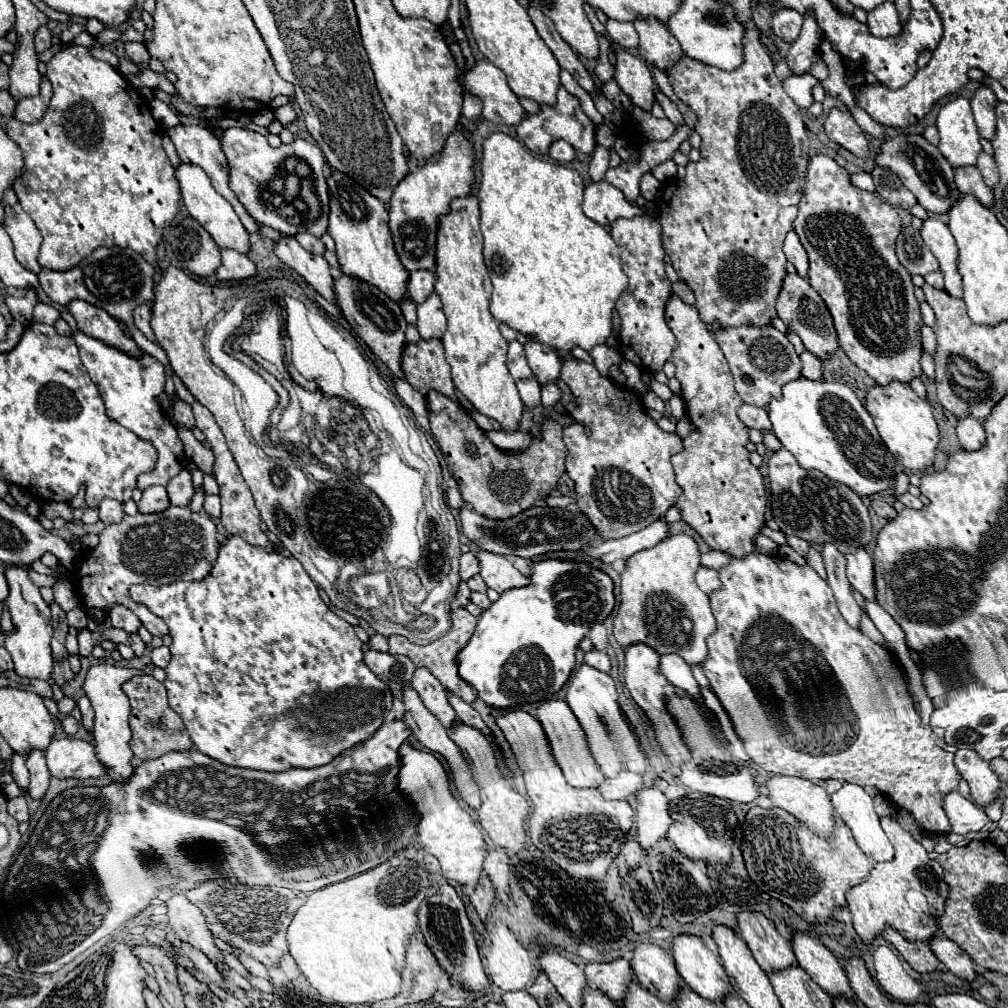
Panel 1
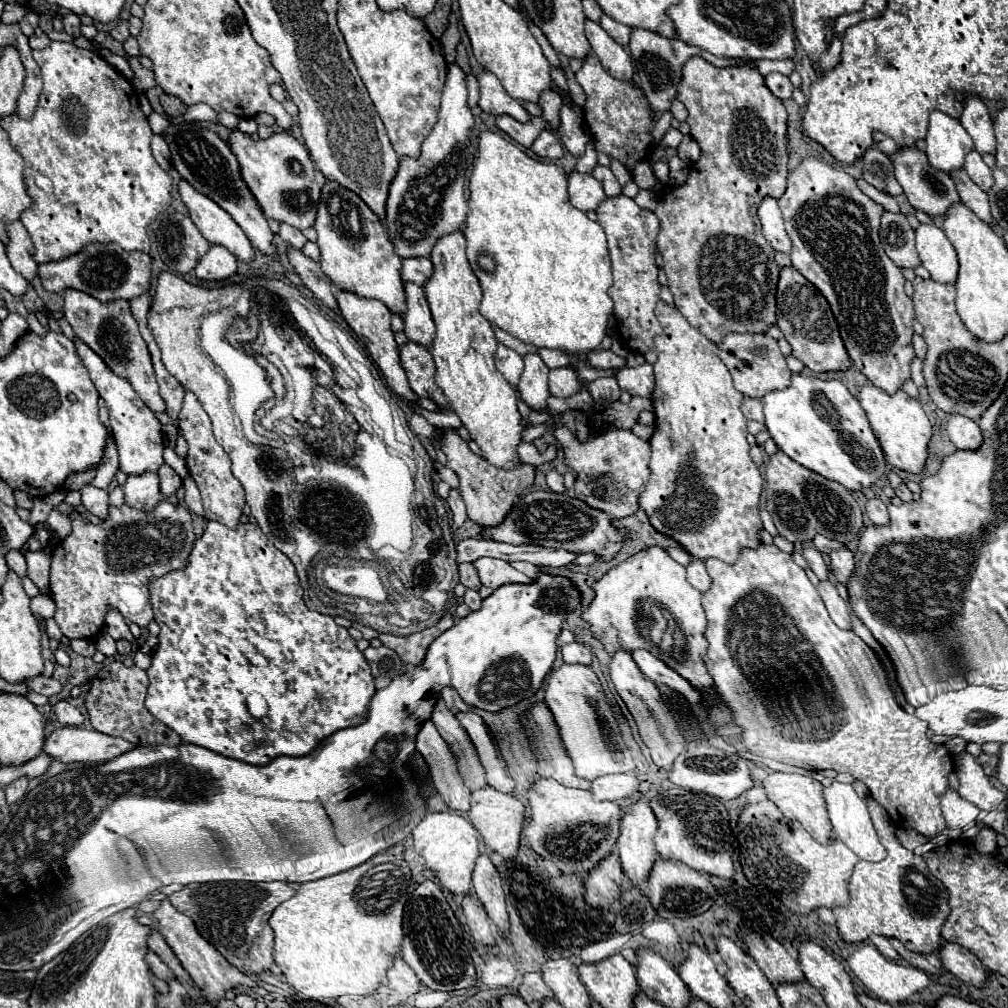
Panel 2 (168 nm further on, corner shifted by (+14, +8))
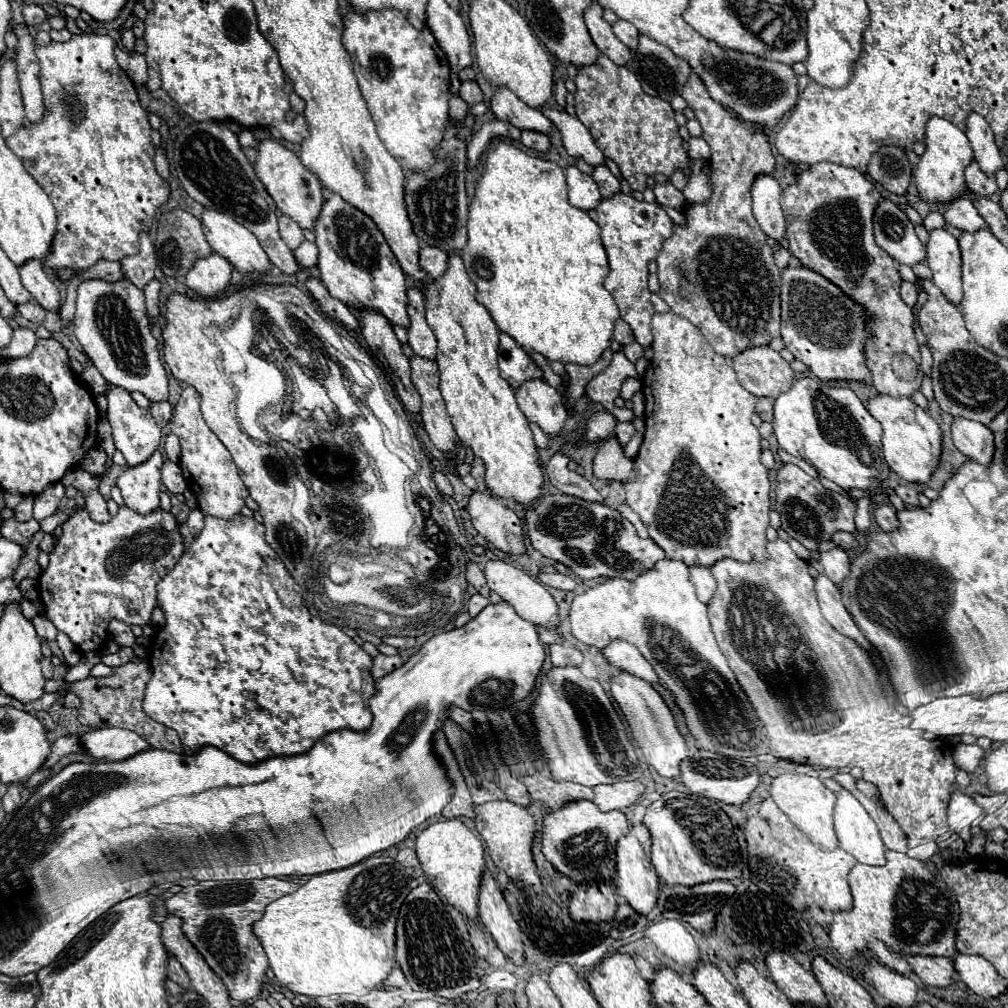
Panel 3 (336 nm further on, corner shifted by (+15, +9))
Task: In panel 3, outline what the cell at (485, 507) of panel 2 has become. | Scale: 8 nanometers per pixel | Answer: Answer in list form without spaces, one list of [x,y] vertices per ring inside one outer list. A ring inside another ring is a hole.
[[[477,457],[471,463],[471,475],[477,481],[477,491],[473,491],[473,495],[469,497],[469,517],[473,527],[491,543],[495,545],[499,551],[503,553],[525,553],[525,545],[523,545],[523,525],[521,519],[515,515],[513,509],[507,509],[505,505],[497,503],[497,497],[491,493],[491,489],[485,485],[485,465],[481,465],[481,461],[477,461]]]

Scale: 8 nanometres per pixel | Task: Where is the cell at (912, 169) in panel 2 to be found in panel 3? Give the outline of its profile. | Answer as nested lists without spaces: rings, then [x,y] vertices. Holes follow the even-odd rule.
[[[955,197],[953,201],[947,201],[943,217],[949,225],[961,231],[977,231],[987,227],[987,223],[981,219],[981,215],[967,197]]]

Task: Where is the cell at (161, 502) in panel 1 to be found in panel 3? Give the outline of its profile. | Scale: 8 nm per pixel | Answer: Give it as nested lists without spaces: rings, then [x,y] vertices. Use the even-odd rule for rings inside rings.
[[[155,451],[145,463],[129,467],[117,479],[125,505],[137,513],[151,513],[159,507],[161,493],[161,465],[163,455]]]

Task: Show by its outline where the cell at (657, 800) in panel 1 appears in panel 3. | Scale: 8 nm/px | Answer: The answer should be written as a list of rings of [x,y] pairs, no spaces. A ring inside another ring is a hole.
[[[643,823],[633,825],[629,835],[619,837],[617,841],[617,871],[615,871],[617,893],[623,895],[625,901],[641,915],[647,915],[655,907],[657,893],[659,893],[659,877],[649,857],[649,845],[651,845],[649,829],[645,829]]]

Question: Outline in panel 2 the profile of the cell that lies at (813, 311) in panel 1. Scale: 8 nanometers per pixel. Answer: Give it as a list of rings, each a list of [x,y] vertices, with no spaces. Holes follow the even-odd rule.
[[[782,268],[778,282],[778,328],[784,332],[788,344],[792,346],[792,356],[804,362],[812,372],[838,372],[848,370],[852,360],[840,336],[836,318],[830,310],[828,300],[820,290],[808,282],[796,268]]]

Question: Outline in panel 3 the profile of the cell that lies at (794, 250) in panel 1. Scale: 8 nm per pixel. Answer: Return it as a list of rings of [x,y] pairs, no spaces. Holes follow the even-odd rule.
[[[759,175],[751,187],[753,215],[761,225],[763,233],[777,243],[785,239],[785,217],[779,205],[781,187],[771,175]]]

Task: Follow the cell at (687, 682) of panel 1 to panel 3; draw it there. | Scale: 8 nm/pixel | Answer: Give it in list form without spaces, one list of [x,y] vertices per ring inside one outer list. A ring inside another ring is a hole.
[[[613,641],[601,653],[617,669],[629,671],[631,675],[645,679],[649,683],[659,683],[657,673],[653,673],[653,667],[649,665],[649,661],[645,661],[645,657],[641,657],[641,651],[635,645],[629,645],[625,641]]]

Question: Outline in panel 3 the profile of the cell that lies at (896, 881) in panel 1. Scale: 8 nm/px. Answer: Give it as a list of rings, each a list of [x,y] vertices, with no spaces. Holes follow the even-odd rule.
[[[889,849],[885,857],[887,863],[883,867],[857,863],[851,869],[849,887],[853,893],[853,909],[835,913],[829,929],[833,947],[849,959],[867,949],[867,937],[875,937],[895,953],[953,957],[957,953],[955,925],[959,921],[955,893],[943,881],[939,883],[923,861]]]

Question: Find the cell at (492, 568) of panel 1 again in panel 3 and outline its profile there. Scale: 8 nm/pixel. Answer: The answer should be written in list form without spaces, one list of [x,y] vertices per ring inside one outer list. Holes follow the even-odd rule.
[[[487,561],[485,565],[485,579],[487,579],[487,585],[491,591],[495,591],[501,599],[505,599],[509,605],[513,605],[513,609],[527,621],[539,625],[539,627],[553,627],[553,617],[557,613],[557,603],[555,599],[551,597],[551,593],[541,585],[537,583],[531,575],[523,573],[521,569],[505,563],[505,561]]]

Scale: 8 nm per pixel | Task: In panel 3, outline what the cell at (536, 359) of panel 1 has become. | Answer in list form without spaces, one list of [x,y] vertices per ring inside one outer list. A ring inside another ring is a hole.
[[[525,381],[525,385],[515,391],[515,395],[517,405],[525,413],[525,417],[537,423],[545,431],[545,435],[555,435],[561,431],[567,419],[567,411],[557,389],[553,389],[545,381]]]

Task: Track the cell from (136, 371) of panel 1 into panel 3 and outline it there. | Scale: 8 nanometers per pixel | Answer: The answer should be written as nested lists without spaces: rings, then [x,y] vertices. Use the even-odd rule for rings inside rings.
[[[107,385],[107,401],[109,401],[109,407],[107,407],[107,419],[111,423],[111,429],[113,429],[113,439],[115,439],[115,447],[123,453],[125,461],[129,467],[135,467],[135,465],[141,465],[145,463],[159,447],[159,441],[161,441],[161,429],[157,427],[153,415],[145,409],[141,409],[129,391],[121,389],[121,387],[115,387],[115,385]]]

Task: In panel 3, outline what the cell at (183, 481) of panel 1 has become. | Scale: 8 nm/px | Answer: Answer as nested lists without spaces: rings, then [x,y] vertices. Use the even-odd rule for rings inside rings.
[[[169,459],[163,463],[163,485],[173,495],[183,493],[187,489],[187,483],[185,483],[185,477],[183,477],[181,467],[177,463],[171,463]]]

